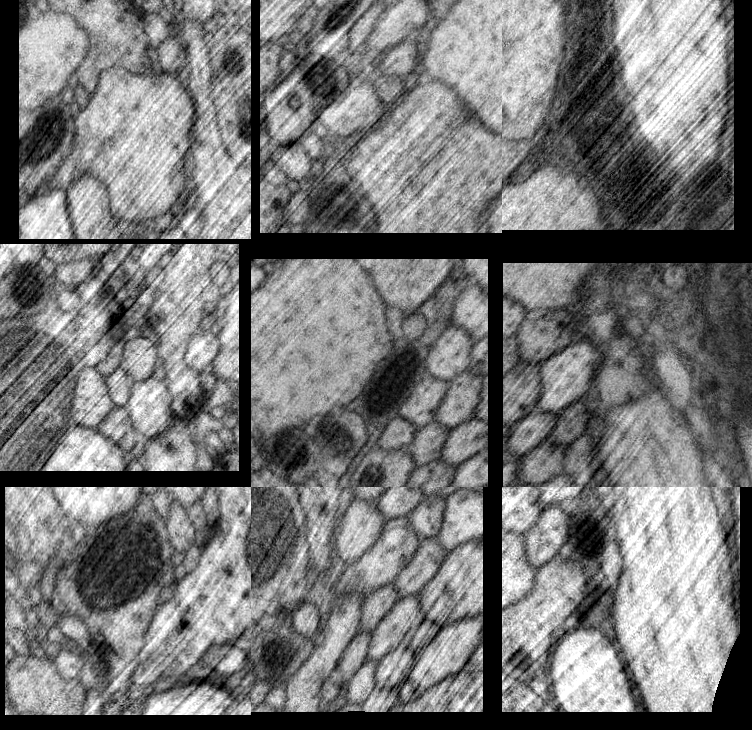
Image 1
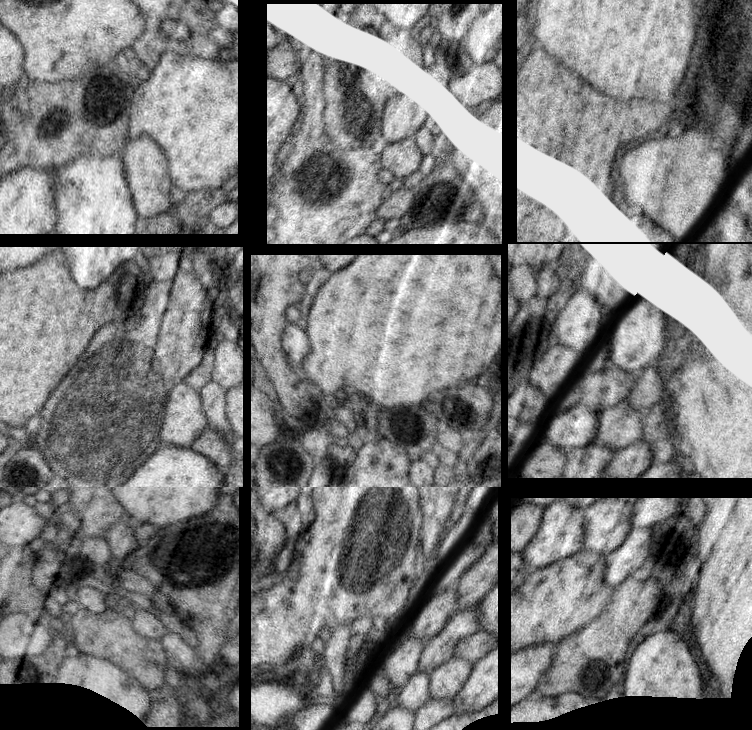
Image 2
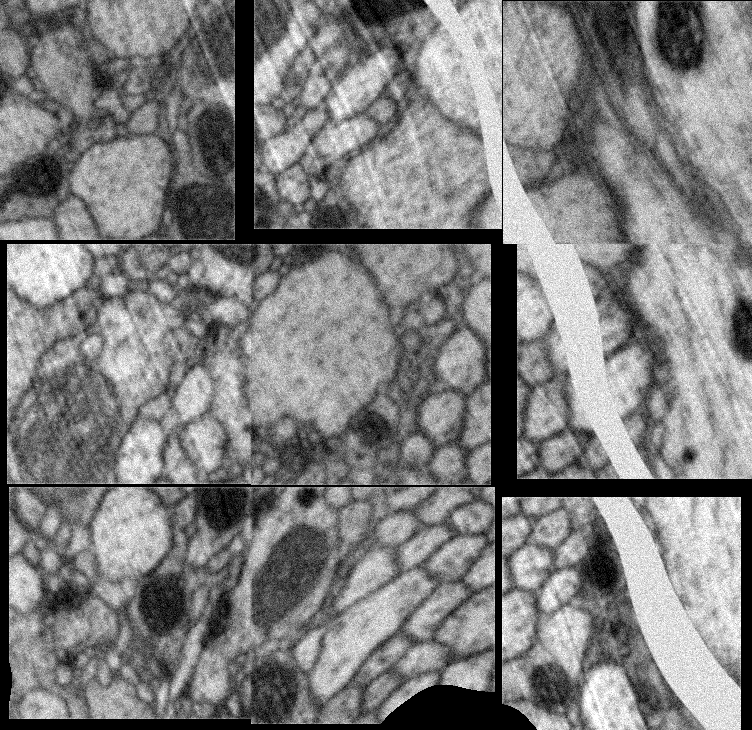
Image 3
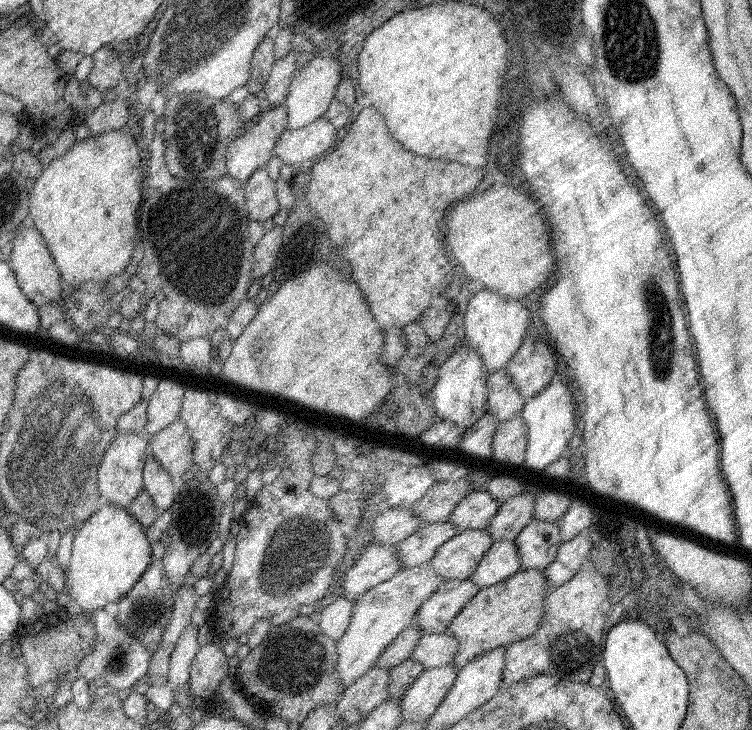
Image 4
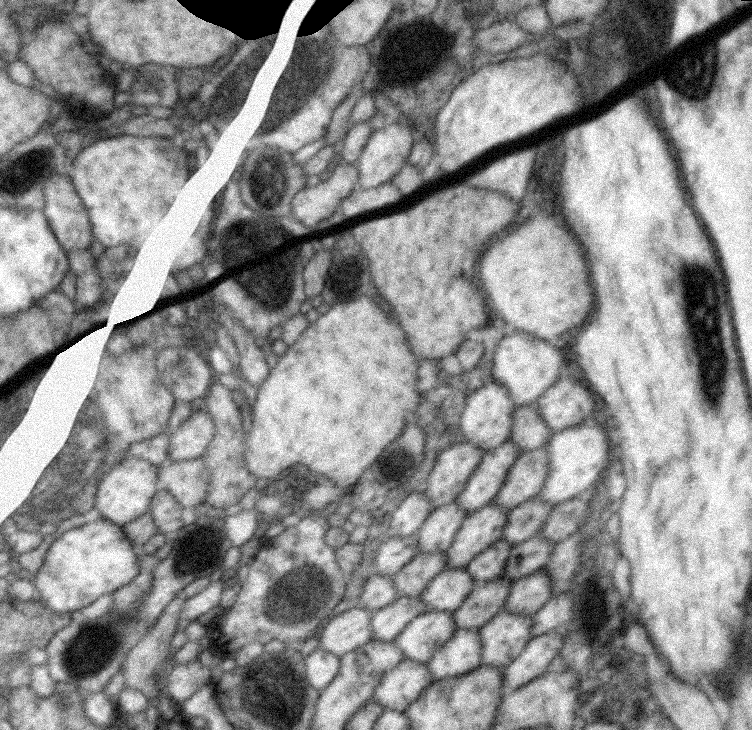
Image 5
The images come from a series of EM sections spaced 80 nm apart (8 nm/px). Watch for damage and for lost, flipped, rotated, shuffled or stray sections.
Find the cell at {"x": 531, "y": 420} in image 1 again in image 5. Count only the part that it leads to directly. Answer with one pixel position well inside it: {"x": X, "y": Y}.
{"x": 527, "y": 520}

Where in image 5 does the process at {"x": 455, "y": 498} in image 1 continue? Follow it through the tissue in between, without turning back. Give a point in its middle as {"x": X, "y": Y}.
{"x": 462, "y": 655}

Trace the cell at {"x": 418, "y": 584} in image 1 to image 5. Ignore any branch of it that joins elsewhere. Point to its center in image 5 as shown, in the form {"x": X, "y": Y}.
{"x": 397, "y": 689}

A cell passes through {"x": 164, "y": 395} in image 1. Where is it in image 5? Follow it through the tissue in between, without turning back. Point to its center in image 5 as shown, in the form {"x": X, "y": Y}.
{"x": 185, "y": 480}

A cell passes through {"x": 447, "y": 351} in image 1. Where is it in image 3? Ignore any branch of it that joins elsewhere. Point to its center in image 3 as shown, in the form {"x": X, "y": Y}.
{"x": 462, "y": 364}

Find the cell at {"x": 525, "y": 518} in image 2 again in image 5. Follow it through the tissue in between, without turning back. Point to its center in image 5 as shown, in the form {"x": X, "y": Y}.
{"x": 422, "y": 639}

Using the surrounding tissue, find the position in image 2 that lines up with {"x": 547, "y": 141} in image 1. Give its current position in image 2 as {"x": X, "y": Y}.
{"x": 696, "y": 104}

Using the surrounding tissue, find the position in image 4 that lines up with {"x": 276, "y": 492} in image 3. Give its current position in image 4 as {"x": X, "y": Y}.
{"x": 262, "y": 487}

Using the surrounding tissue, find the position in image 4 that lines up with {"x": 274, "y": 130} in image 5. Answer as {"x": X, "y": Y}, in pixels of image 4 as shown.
{"x": 193, "y": 80}

